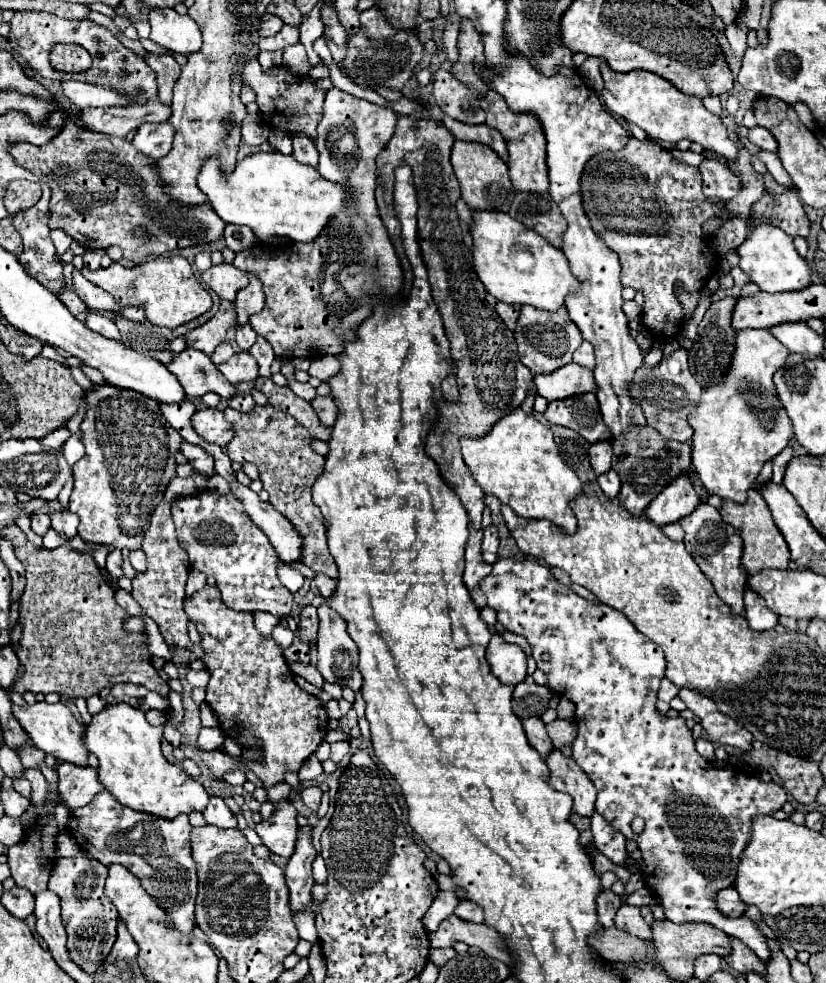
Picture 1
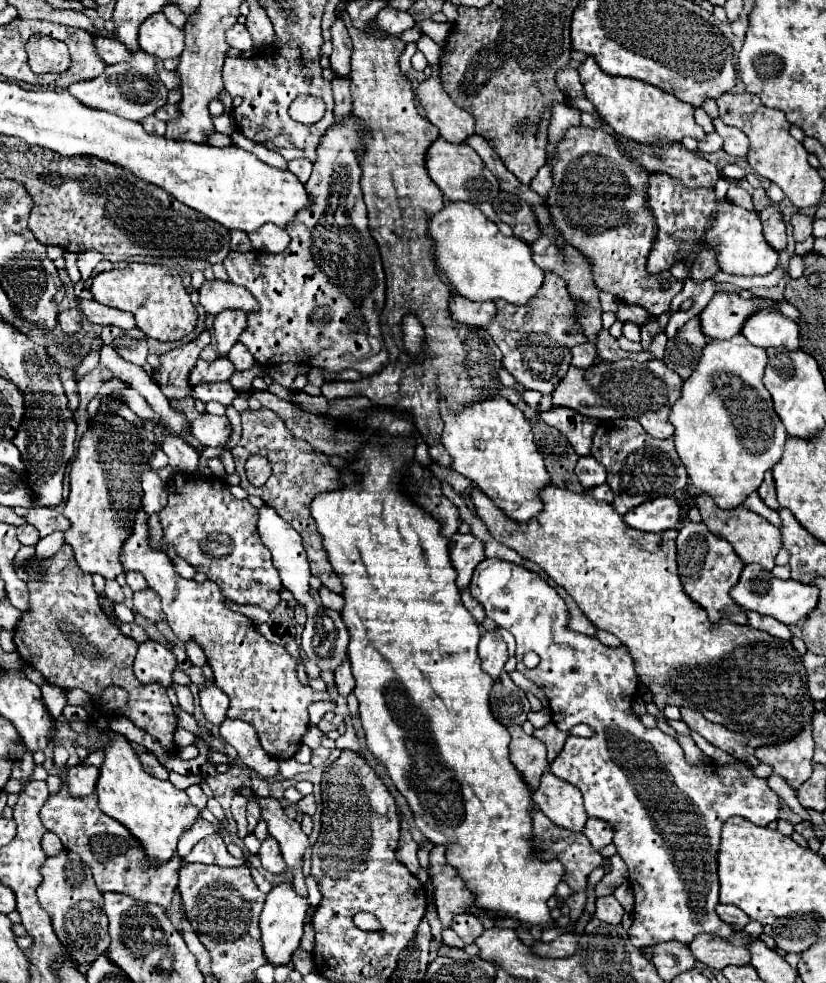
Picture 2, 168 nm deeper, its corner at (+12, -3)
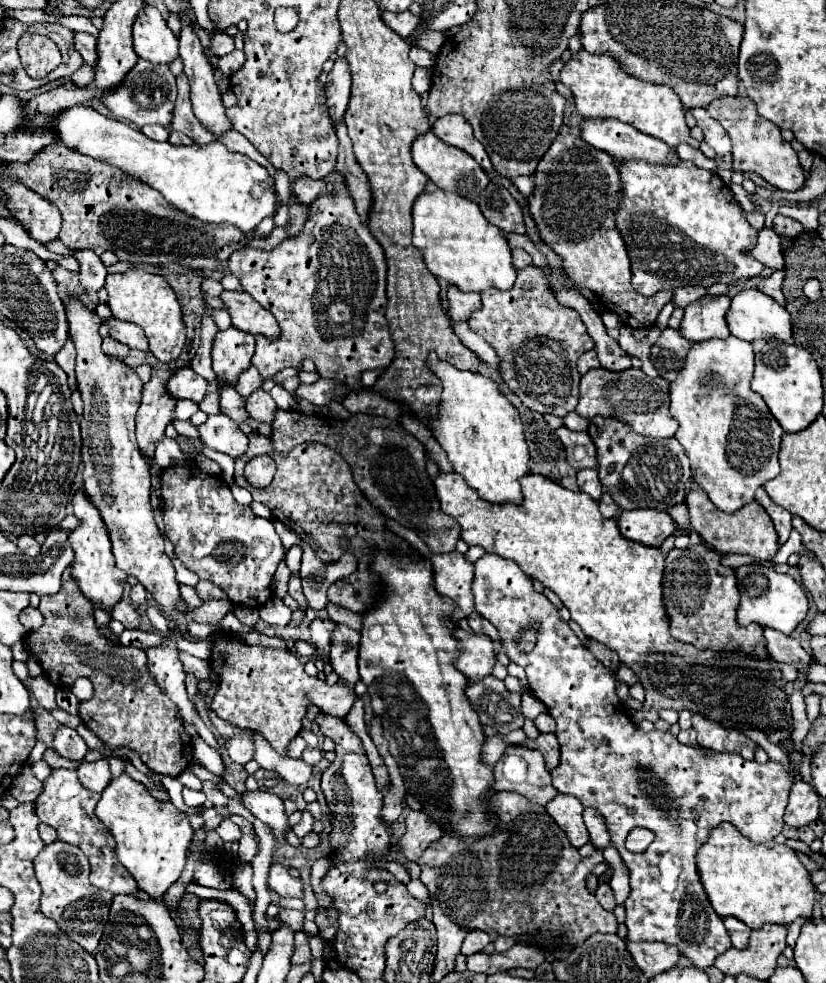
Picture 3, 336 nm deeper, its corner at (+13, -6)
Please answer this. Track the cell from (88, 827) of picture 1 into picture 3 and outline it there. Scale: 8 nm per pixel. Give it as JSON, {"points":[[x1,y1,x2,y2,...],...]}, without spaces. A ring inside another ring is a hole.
{"points":[[53,770,51,776,43,782,43,792,37,798,35,812,41,822,53,826,57,836,67,844,73,844,83,850,83,854,91,862,91,884,107,890,111,894,135,894,137,882,133,876,117,862,113,852,113,838,103,830,101,820,95,816,95,806,99,802,99,794,83,788,75,770]]}

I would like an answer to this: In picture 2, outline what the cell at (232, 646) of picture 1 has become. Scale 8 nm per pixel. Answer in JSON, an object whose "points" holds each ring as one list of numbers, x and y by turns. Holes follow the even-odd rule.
{"points":[[140,509,136,515,134,531,122,547,120,561,124,563,124,569,140,571,148,581,148,587,160,595,168,625,176,637,184,645,194,639,202,647,214,671,216,685,230,697,230,709,226,715,250,723,260,737,262,749,272,759,294,757,302,745,302,735,308,729,308,705,318,701,320,695,298,681,296,661,282,645,270,643,262,633,256,631,254,623,246,615,236,613,224,605,220,587,216,583,182,579,174,571,168,555,162,549,148,545,146,519,148,515]]}

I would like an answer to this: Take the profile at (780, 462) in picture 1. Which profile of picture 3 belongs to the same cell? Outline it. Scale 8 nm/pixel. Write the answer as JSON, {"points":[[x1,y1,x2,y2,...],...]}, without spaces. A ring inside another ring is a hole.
{"points":[[759,488,755,492,755,500,767,510,767,514,771,516,773,524,775,524,775,530,779,534,779,544,785,544,787,538,789,538,789,532,791,532,791,514,783,508,779,508,765,492,765,488]]}

